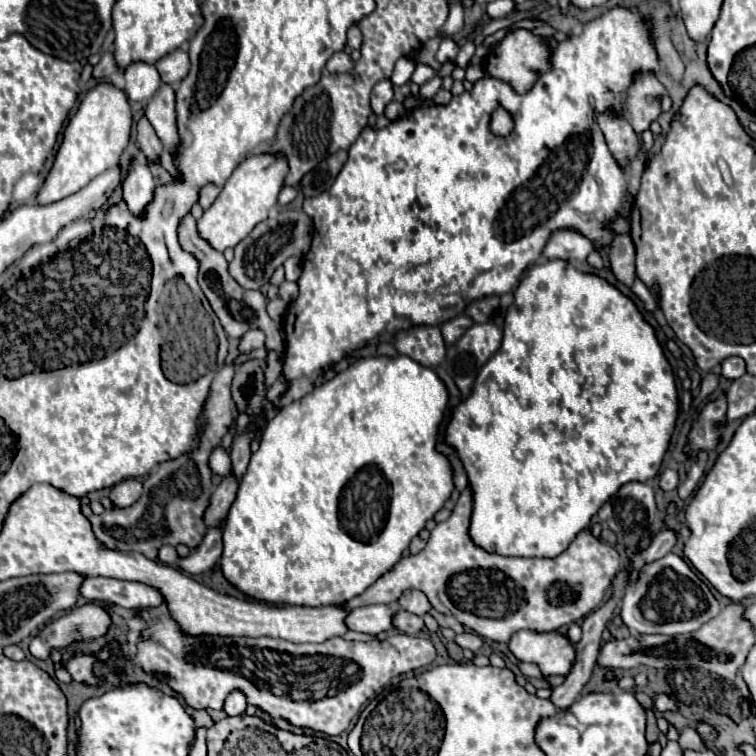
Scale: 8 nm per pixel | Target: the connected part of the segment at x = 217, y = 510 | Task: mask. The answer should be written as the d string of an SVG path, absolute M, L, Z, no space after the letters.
M232 472L222 478L220 486L216 488L216 492L210 498L210 506L208 506L206 516L204 516L206 526L214 526L214 524L222 522L228 516L228 510L236 500L238 486L240 486L240 478L232 476Z

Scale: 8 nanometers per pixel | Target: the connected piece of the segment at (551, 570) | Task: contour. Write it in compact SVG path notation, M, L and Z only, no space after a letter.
M466 488L460 494L450 518L446 522L436 524L436 528L430 532L428 544L422 552L418 552L416 556L404 556L392 570L380 576L366 592L344 602L342 606L352 610L366 604L390 604L396 602L404 590L414 588L428 596L428 602L432 604L434 610L446 616L454 616L466 630L472 630L494 642L508 642L510 636L518 630L554 632L566 628L572 622L582 620L584 616L590 614L590 610L596 610L602 604L606 590L612 586L612 580L620 570L620 556L610 544L594 538L588 528L582 530L574 538L574 542L556 558L508 558L500 554L488 554L470 540L468 536L470 512L472 512L472 492L470 488Z

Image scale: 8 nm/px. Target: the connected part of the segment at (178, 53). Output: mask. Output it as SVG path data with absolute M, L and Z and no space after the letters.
M184 48L174 50L172 54L164 56L158 64L156 70L162 78L164 84L180 84L180 80L184 80L184 76L188 76L190 70L190 60L188 60L188 52Z

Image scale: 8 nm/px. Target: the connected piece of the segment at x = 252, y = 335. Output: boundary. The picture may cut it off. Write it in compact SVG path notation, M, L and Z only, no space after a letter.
M256 328L256 330L248 330L248 332L242 336L240 352L248 354L248 352L252 352L252 350L256 350L256 348L264 348L264 340L266 340L266 336L264 336L264 332L260 332L258 328Z

